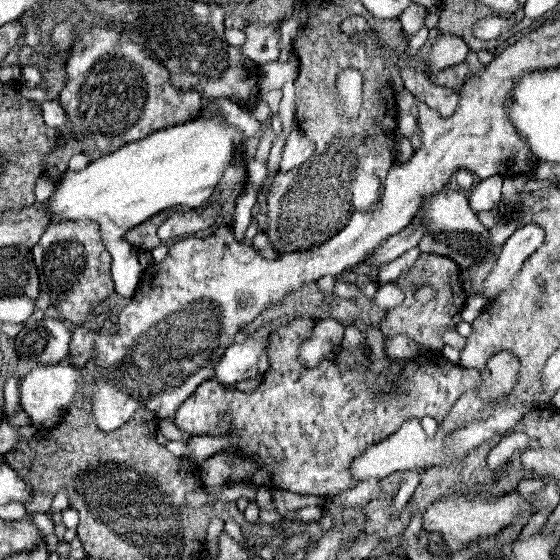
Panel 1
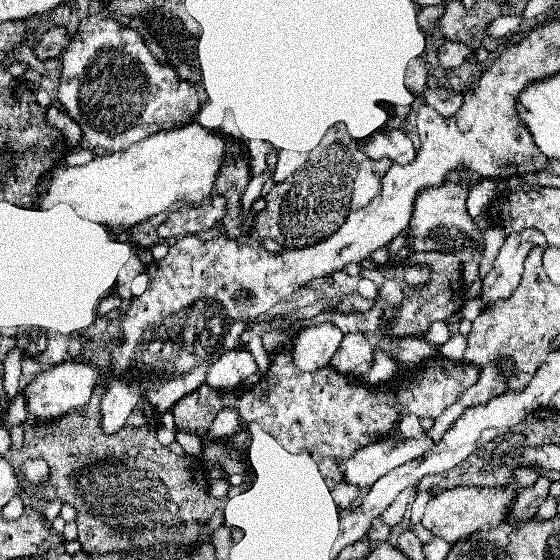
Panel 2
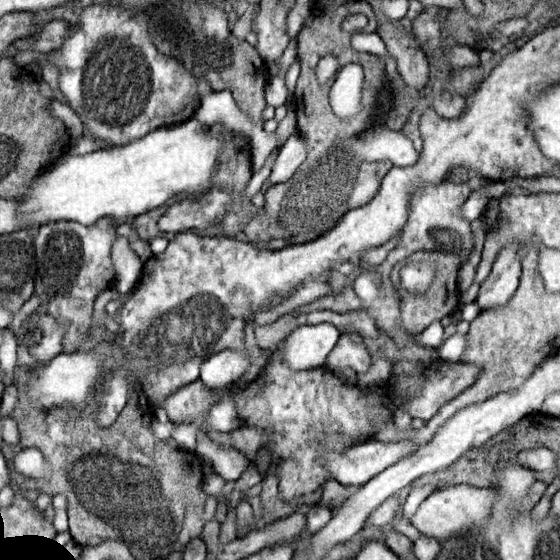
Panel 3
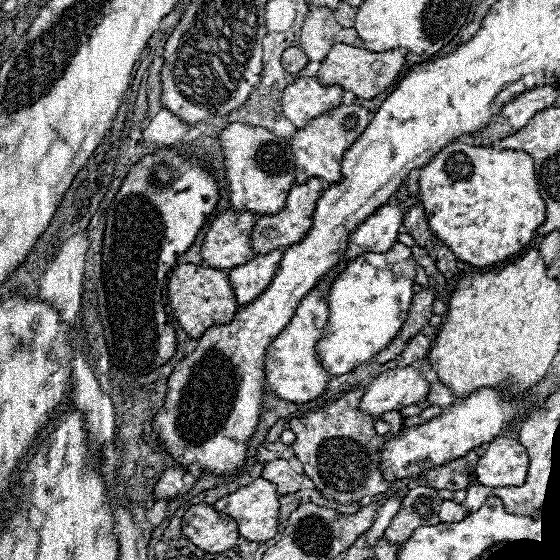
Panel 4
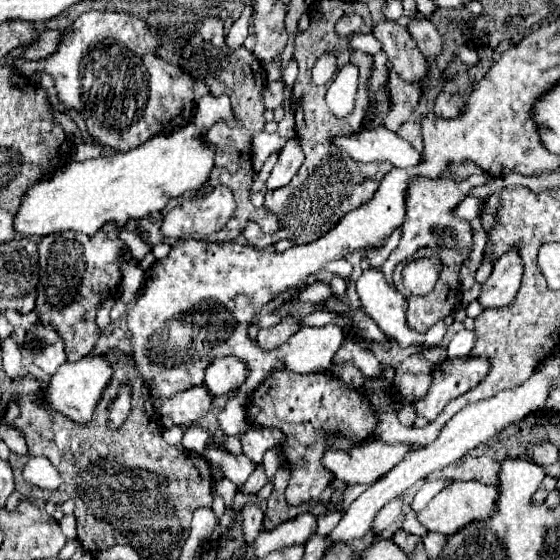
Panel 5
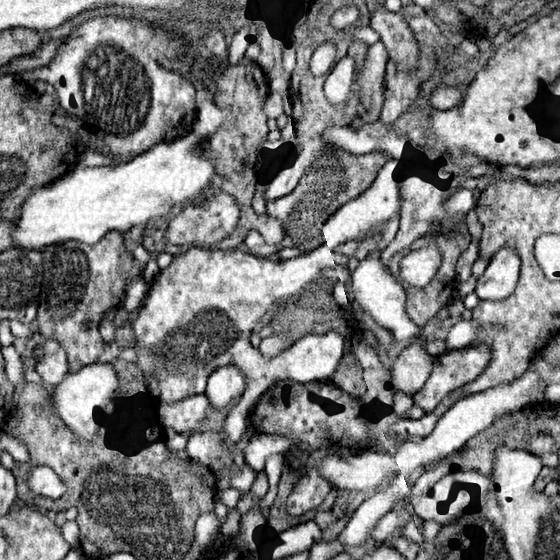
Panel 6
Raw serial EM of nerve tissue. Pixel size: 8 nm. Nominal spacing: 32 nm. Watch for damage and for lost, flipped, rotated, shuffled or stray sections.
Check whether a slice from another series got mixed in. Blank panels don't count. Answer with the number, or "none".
4

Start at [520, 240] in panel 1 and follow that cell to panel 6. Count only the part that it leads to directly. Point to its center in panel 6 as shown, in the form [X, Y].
[499, 280]

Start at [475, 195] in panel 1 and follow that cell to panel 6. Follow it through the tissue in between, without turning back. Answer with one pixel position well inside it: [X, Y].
[458, 202]

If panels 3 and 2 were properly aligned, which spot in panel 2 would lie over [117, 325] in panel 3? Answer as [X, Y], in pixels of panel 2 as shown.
[121, 332]

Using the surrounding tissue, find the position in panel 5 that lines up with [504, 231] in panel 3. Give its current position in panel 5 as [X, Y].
[505, 228]

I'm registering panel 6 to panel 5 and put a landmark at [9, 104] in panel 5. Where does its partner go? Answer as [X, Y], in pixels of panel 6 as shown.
[12, 113]

